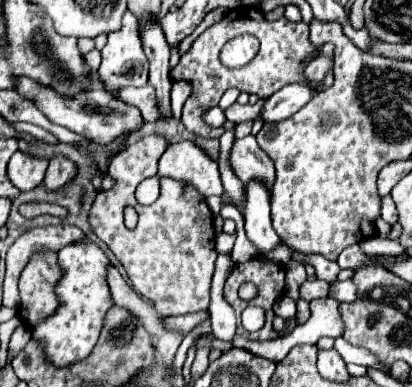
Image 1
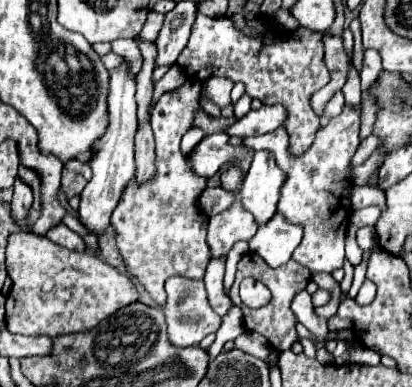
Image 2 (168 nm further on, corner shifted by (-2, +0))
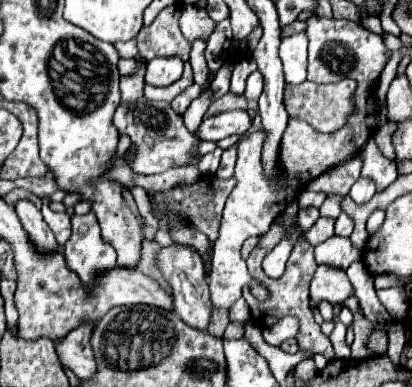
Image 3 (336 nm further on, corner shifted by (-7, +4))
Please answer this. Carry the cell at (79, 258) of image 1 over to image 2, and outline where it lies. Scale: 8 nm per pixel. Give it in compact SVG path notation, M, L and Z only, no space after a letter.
M58 224L58 226L54 226L52 230L48 230L46 238L58 242L60 246L64 246L64 248L68 248L68 250L76 250L76 252L86 250L84 240L82 240L76 232L72 232L66 224Z

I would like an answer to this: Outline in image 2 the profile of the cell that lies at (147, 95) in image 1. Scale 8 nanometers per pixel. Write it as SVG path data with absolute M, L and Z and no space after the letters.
M210 78L208 82L202 82L202 92L198 98L198 104L202 104L202 98L214 102L220 108L232 106L230 100L230 90L232 90L232 80L224 80L224 78Z

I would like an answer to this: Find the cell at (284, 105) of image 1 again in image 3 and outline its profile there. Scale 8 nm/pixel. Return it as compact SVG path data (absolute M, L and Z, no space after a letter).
M231 110L231 112L221 112L215 116L203 118L195 136L199 136L199 140L217 142L217 140L227 138L231 134L243 136L249 128L251 128L249 114L245 110Z

